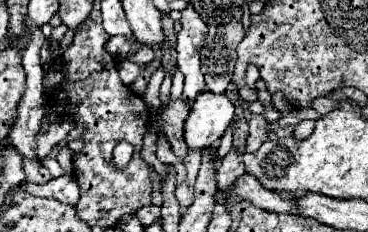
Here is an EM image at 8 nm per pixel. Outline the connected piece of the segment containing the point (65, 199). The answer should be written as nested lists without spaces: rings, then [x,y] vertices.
[[[68,173],[48,181],[44,185],[24,183],[24,189],[36,197],[52,197],[52,199],[58,199],[62,203],[72,203],[72,205],[78,203],[78,195],[80,195],[74,175],[68,175]]]

